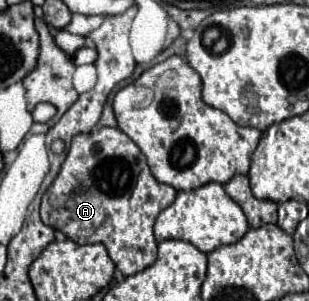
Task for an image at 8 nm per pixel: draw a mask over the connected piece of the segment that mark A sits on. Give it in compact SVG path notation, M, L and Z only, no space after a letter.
M97 128L73 138L55 182L43 194L41 220L77 244L105 244L123 276L131 276L155 262L153 224L175 196L175 188L153 178L145 156L125 132L119 128Z

